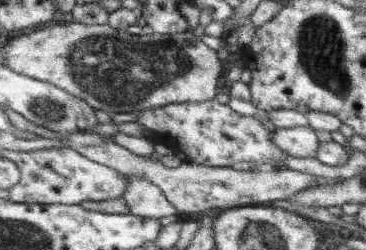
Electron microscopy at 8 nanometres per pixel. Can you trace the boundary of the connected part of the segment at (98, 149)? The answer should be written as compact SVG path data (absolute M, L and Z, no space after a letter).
M89 131L71 132L64 140L69 147L83 153L97 163L108 165L128 177L137 175L143 179L153 181L159 185L171 202L177 206L179 213L202 213L207 209L231 209L239 206L267 205L279 199L291 198L293 194L323 185L338 185L343 183L343 178L325 178L303 171L292 170L283 167L281 170L275 169L250 169L240 170L239 167L215 167L203 165L193 161L184 161L179 167L169 167L162 162L161 158L155 160L149 156L142 156L124 145L111 139L111 136L99 135L99 133Z

